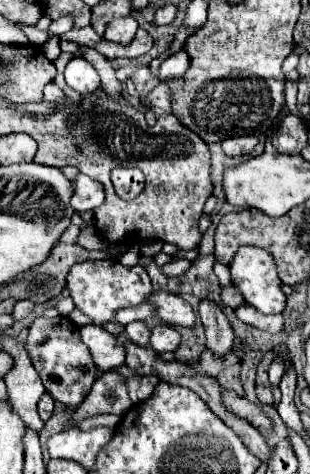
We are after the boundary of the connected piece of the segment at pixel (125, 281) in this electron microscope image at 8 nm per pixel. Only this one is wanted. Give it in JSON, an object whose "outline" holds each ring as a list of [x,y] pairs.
{"outline":[[[94,260],[80,262],[68,272],[68,290],[78,310],[82,310],[94,324],[106,324],[114,320],[120,308],[130,308],[142,304],[148,294],[152,294],[152,284],[142,266],[124,268],[118,260]]]}

